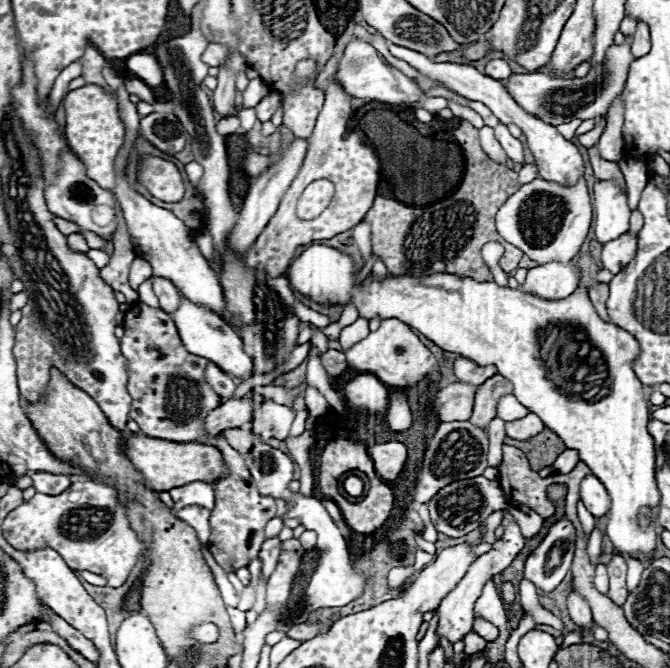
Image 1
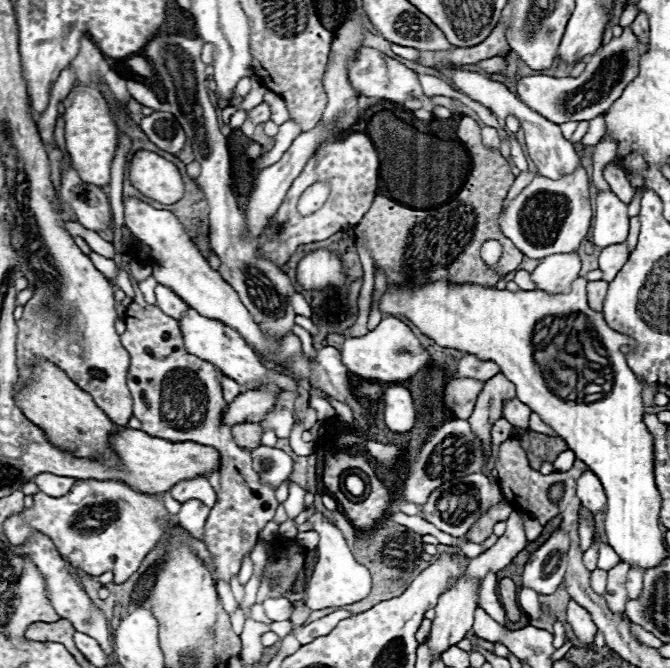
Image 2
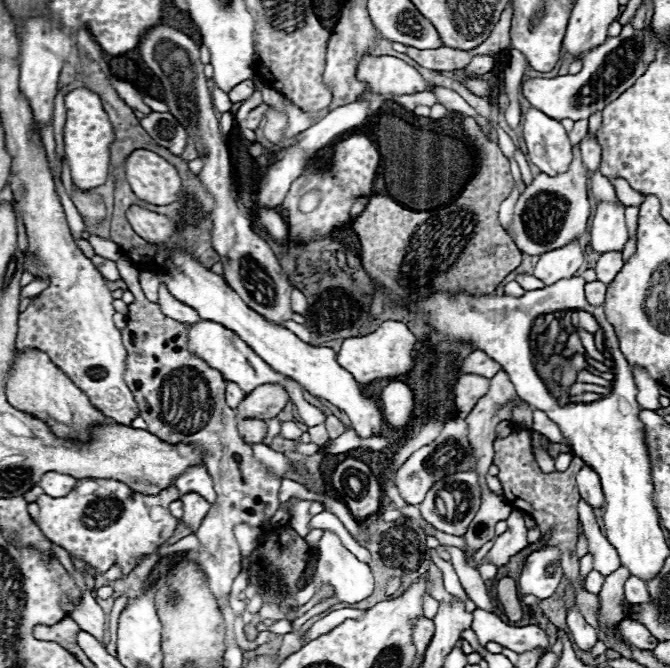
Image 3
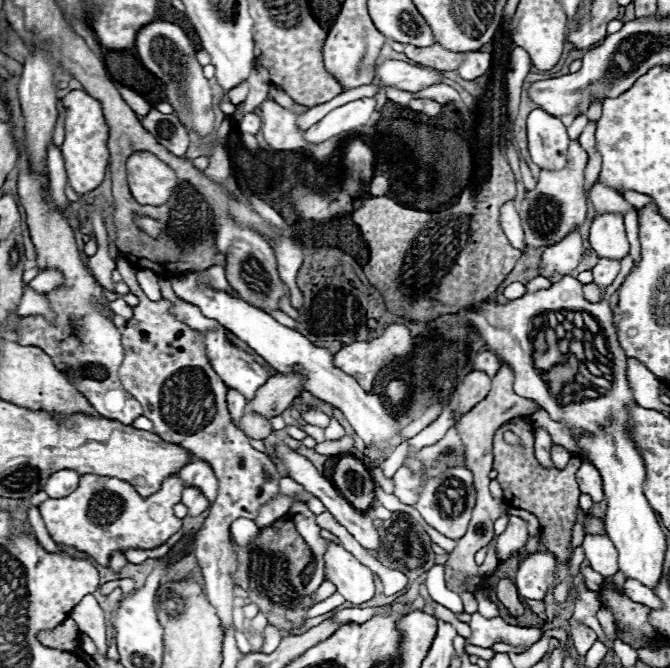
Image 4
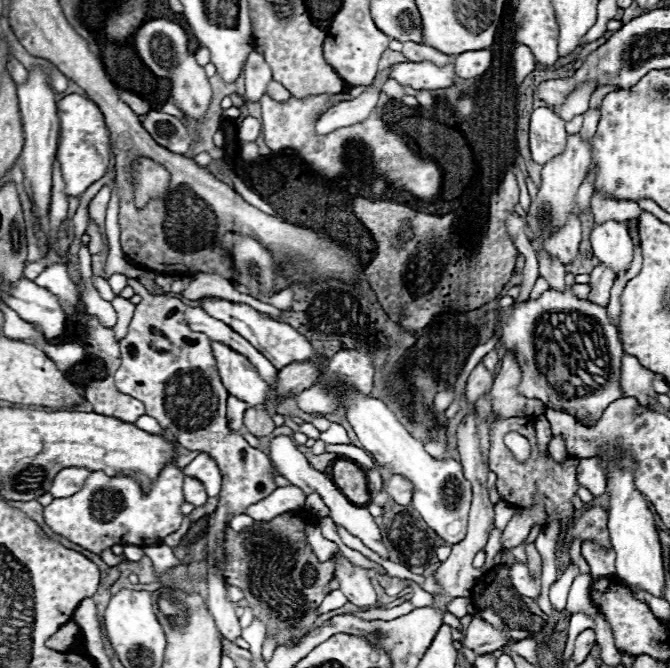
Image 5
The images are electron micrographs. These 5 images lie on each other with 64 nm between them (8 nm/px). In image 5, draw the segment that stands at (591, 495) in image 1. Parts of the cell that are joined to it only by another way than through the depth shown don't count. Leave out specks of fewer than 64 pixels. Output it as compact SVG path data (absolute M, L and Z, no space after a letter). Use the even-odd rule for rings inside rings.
M580 458L578 482L588 488L596 498L606 492L606 476L598 458Z

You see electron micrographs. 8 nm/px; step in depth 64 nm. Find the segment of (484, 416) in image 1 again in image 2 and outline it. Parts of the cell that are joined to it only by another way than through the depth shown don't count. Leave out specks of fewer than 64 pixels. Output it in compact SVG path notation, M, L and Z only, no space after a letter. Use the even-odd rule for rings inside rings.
M496 374L492 380L486 380L482 392L478 394L474 414L468 418L468 422L484 444L486 460L490 454L490 428L498 418L502 418L502 404L514 396L514 384L502 374Z

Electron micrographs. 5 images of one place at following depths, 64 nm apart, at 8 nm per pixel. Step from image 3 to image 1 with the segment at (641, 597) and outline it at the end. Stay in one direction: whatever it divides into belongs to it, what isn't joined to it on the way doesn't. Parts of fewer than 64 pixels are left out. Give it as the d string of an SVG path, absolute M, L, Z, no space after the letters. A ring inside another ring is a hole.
M623 553L621 556L624 557L628 565L628 590L634 590L638 586L638 582L640 582L640 574L642 574L644 566L636 558L630 558L630 556Z

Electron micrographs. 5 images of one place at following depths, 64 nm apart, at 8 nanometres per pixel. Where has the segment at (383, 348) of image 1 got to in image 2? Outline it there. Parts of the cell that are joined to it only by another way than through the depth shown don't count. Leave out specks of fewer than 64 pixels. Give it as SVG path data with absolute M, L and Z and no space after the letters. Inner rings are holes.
M384 318L376 330L370 330L362 338L346 340L342 346L342 362L350 372L366 380L378 382L404 382L414 378L422 368L430 364L430 354L422 348L416 334L398 318Z

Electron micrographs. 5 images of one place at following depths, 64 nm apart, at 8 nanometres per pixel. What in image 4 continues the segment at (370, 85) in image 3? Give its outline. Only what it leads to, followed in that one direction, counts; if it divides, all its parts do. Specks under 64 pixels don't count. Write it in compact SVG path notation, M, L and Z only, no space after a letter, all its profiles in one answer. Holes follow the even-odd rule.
M384 60L382 64L374 64L374 82L380 86L396 86L398 90L406 92L420 92L432 84L440 84L440 74L434 68L422 68L418 64L408 64L402 60Z

